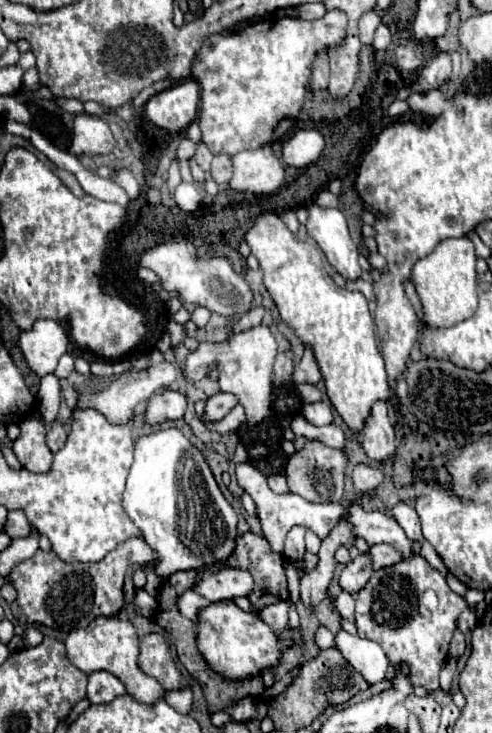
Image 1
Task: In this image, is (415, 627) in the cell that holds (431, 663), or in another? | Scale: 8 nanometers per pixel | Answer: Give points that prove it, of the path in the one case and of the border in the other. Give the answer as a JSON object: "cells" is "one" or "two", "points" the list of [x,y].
{"cells":"one","points":[[423,646]]}

